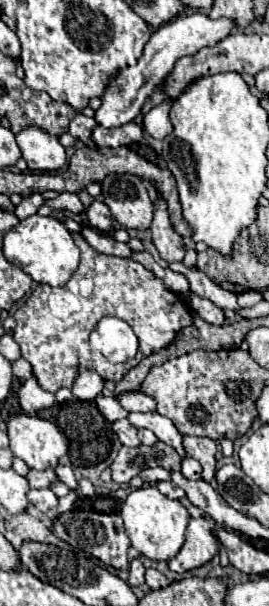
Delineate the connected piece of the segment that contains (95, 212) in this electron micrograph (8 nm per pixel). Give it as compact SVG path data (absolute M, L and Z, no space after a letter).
M98 199L88 207L86 215L88 215L88 221L90 221L94 227L98 227L100 231L108 231L108 229L112 227L110 209L108 209L102 201L98 201Z

